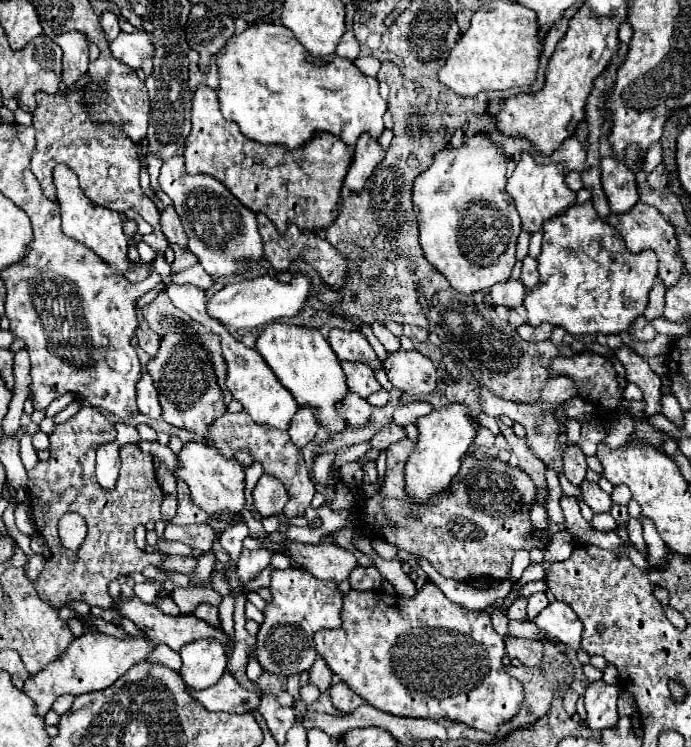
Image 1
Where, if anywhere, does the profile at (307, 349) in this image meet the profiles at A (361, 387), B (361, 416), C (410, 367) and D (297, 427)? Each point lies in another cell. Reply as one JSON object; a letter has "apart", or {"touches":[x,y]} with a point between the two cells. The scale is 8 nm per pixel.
{"A":{"touches":[345,376]},"B":{"touches":[338,409]},"C":"apart","D":{"touches":[312,413]}}

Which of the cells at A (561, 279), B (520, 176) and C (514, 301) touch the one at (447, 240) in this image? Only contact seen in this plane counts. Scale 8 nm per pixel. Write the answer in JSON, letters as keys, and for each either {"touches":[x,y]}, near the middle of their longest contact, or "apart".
{"A":"apart","B":{"touches":[513,205]},"C":{"touches":[498,283]}}

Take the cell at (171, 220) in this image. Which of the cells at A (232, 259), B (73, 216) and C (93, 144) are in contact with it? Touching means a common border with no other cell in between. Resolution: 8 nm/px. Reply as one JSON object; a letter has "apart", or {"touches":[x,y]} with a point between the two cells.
{"A":{"touches":[182,225]},"B":"apart","C":{"touches":[162,230]}}

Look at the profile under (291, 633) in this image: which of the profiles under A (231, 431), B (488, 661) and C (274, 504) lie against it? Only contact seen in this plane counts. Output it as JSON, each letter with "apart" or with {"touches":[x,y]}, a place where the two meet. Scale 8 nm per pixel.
{"A":"apart","B":{"touches":[328,627]},"C":"apart"}

